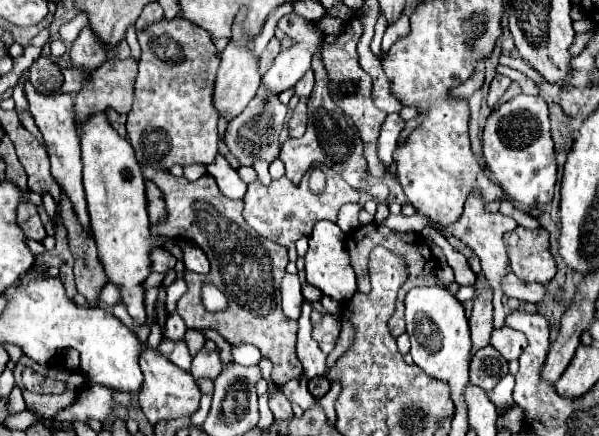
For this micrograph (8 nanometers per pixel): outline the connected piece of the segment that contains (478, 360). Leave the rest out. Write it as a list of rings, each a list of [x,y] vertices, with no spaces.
[[[485,346],[473,356],[469,376],[471,384],[483,388],[485,392],[491,392],[507,372],[507,360],[493,346]]]

